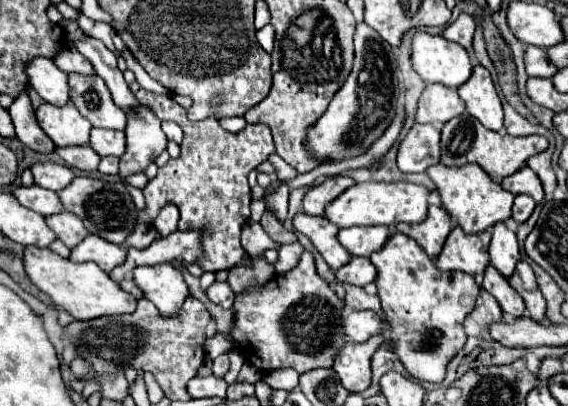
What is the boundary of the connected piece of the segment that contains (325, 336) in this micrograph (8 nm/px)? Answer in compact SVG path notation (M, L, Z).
M303 252L299 264L283 276L273 276L263 286L249 286L235 297L235 322L231 338L241 346L246 359L261 372L277 368L295 368L299 374L311 368L329 368L333 356L343 346L341 310L343 302L329 284L315 272L309 252Z

